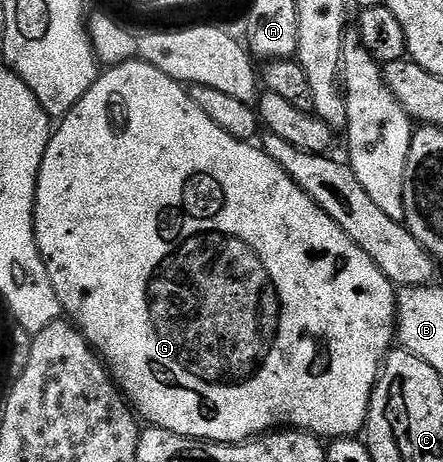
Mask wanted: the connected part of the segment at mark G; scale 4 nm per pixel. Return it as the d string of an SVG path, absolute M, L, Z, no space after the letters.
M140 60L124 62L115 68L109 68L98 77L97 83L90 88L83 100L77 102L77 107L66 114L64 118L56 123L53 137L47 144L47 152L43 156L43 164L39 168L39 180L37 181L37 195L35 196L35 240L39 252L43 256L43 264L47 268L47 276L51 276L51 284L61 301L62 311L67 315L68 321L80 329L81 334L89 341L89 345L97 351L103 359L106 367L111 371L111 377L117 383L122 394L125 395L130 406L142 419L146 418L149 426L161 426L165 430L175 432L179 436L188 438L199 438L203 442L247 442L260 438L262 434L276 431L278 428L292 428L304 430L316 434L322 440L336 440L338 438L351 438L360 435L369 421L369 405L373 396L373 390L377 386L377 380L381 377L381 367L385 365L391 347L395 342L395 327L397 325L397 290L392 282L363 248L287 176L287 172L271 156L265 154L260 145L253 142L240 142L235 136L227 136L195 100L191 100L188 89L184 85L177 85L172 78L165 77L151 64Z

